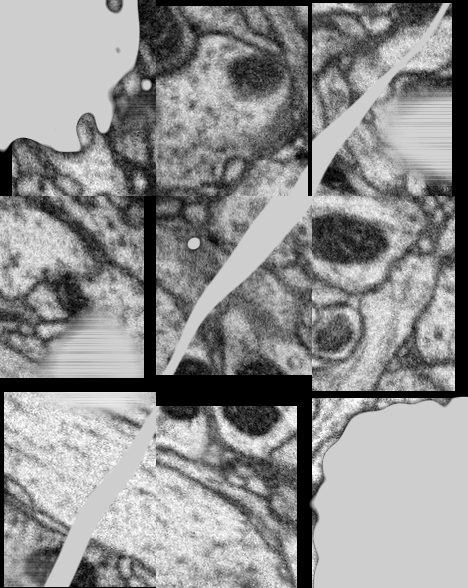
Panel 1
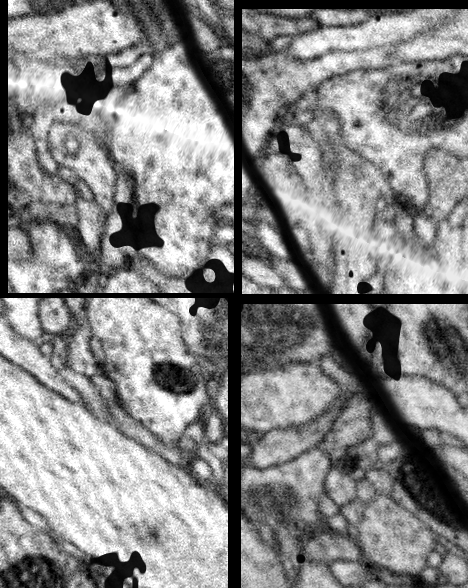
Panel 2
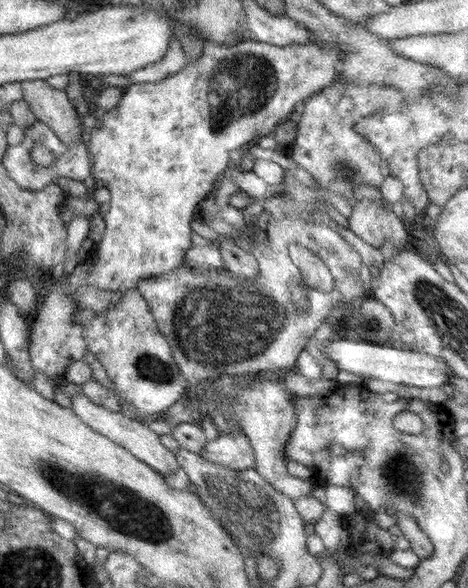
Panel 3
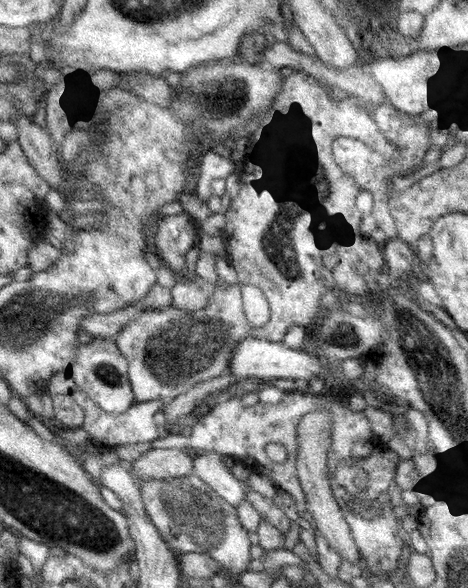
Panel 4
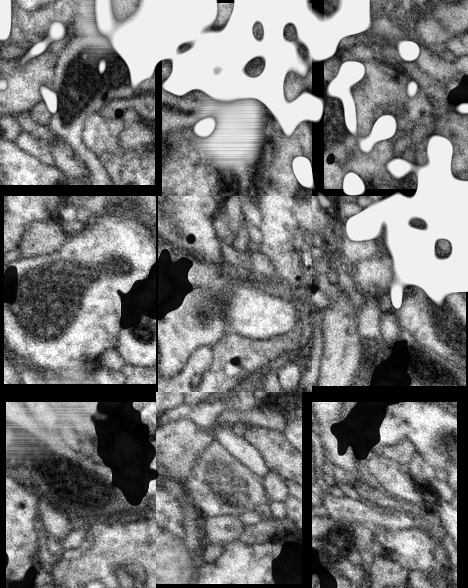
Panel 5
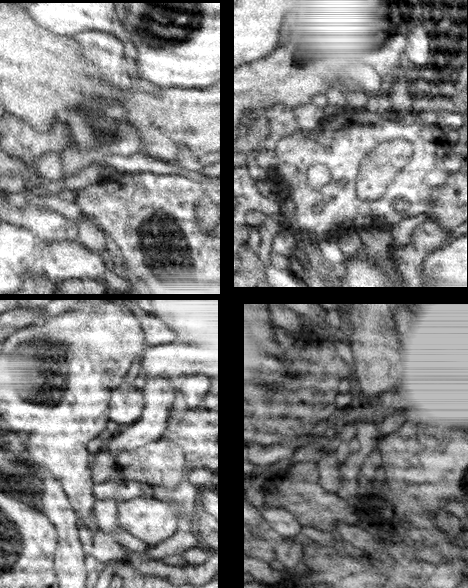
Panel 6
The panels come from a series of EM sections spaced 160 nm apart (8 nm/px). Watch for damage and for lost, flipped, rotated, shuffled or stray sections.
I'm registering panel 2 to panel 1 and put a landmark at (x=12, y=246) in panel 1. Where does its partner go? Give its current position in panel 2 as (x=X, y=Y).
(x=36, y=257)

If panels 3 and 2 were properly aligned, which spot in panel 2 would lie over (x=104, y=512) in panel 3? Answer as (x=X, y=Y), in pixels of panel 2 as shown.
(x=106, y=520)

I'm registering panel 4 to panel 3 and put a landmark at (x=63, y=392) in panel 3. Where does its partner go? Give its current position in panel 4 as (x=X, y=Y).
(x=24, y=393)

